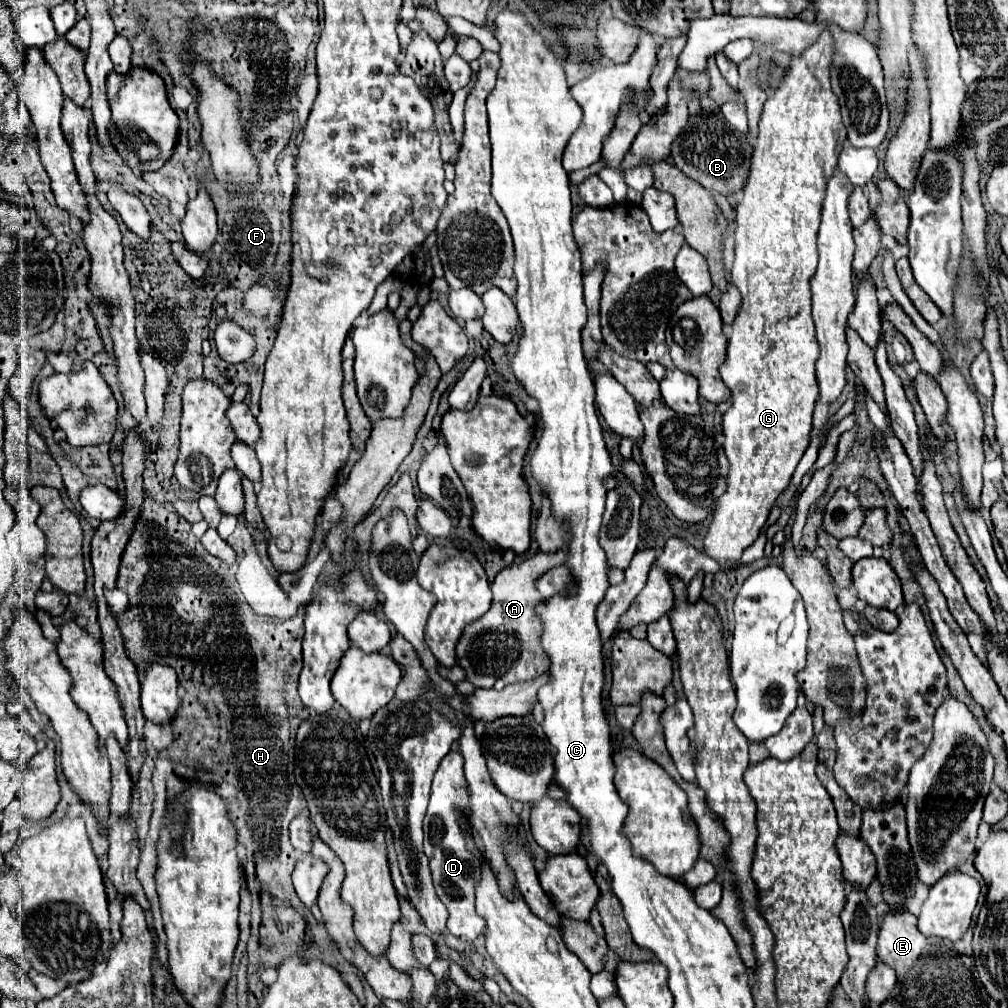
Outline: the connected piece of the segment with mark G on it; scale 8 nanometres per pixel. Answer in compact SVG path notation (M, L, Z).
M823 31L817 43L805 49L801 57L791 59L783 83L765 101L759 121L759 137L751 159L751 173L743 189L741 205L737 207L731 283L741 291L743 305L731 325L727 361L721 367L721 377L731 389L731 407L723 415L725 455L731 467L727 475L727 493L719 497L713 523L705 537L705 555L719 561L723 571L729 571L725 561L735 563L759 537L759 531L769 517L769 509L789 487L793 471L809 445L813 407L819 397L815 377L819 345L811 319L811 275L815 275L817 267L815 235L819 229L827 179L833 175L839 151L847 139L847 131L841 123L839 101L831 91L829 81L831 57L833 39L829 31Z

